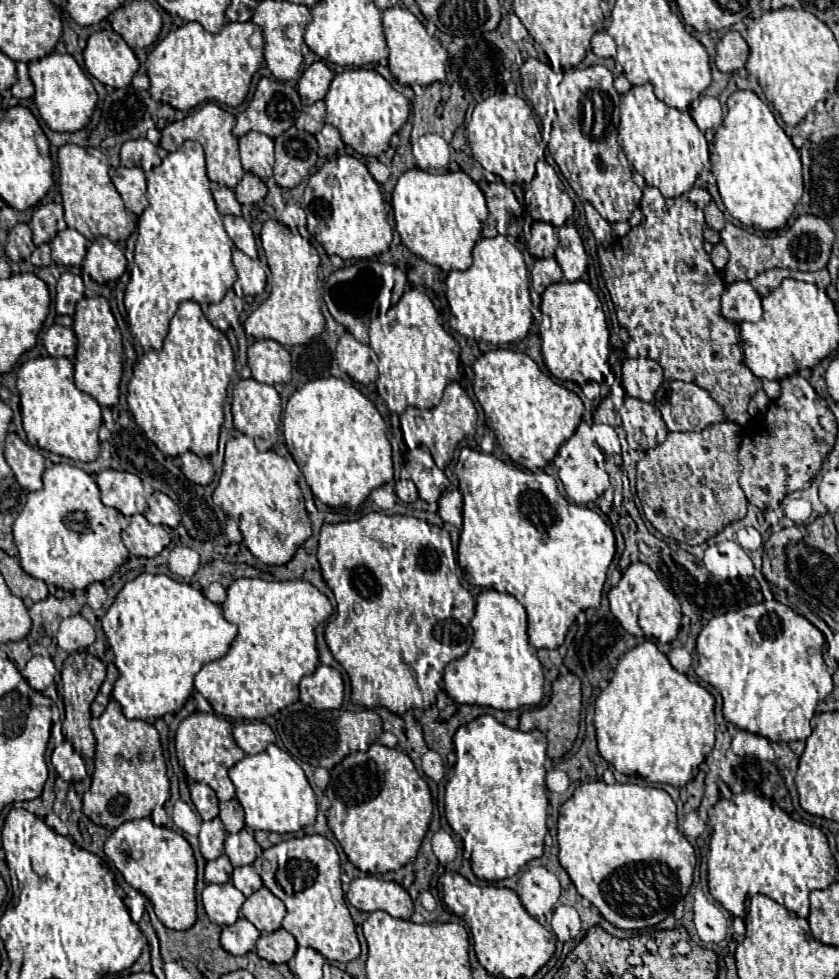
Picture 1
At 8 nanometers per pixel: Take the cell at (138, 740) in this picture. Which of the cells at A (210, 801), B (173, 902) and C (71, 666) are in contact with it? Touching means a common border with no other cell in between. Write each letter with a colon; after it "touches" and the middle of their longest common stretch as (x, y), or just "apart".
A: apart
B: touches (129, 820)
C: touches (93, 736)

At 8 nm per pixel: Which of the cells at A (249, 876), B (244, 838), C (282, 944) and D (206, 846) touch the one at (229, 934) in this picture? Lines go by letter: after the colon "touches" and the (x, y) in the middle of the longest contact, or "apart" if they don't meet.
A: apart
B: apart
C: touches (257, 941)
D: apart

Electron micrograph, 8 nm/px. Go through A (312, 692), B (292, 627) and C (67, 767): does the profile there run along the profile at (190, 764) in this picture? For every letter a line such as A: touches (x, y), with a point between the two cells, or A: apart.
A: apart
B: touches (222, 715)
C: apart

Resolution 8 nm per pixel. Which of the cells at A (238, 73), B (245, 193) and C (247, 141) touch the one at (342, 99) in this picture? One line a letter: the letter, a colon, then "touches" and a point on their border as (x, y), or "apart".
A: apart
B: apart
C: apart

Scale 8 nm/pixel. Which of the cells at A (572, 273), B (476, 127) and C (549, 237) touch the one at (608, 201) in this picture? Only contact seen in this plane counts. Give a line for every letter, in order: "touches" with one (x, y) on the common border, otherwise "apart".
A: apart
B: touches (538, 122)
C: apart

